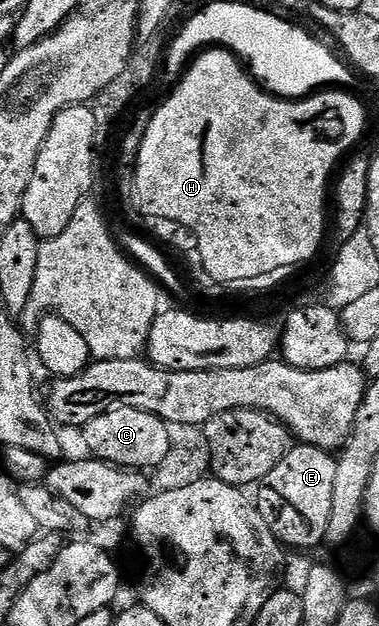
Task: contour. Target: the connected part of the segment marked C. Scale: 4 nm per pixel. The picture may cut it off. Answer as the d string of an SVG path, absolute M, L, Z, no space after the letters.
M119 408L95 416L83 427L85 446L90 455L103 462L112 462L115 466L126 468L146 468L157 466L165 457L170 457L175 446L175 438L171 427L159 416L151 412L143 412L139 408Z

